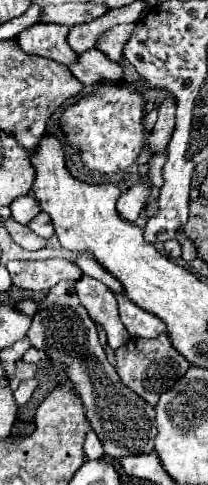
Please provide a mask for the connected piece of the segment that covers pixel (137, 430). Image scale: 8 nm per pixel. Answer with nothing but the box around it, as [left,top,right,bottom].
[27,281,157,459]

